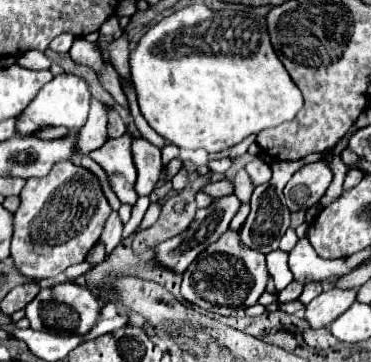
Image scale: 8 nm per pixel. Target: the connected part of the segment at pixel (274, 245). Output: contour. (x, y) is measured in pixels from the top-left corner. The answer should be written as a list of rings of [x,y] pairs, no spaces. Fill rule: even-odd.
[[[316,152],[298,161],[274,161],[274,163],[270,165],[274,175],[272,175],[272,179],[270,179],[268,183],[258,185],[258,187],[254,189],[252,203],[250,203],[250,207],[252,207],[252,209],[250,209],[250,215],[248,215],[246,223],[244,223],[242,229],[240,229],[240,239],[242,239],[242,243],[244,243],[246,247],[256,249],[256,251],[260,251],[260,253],[264,253],[264,255],[268,255],[270,251],[278,249],[280,237],[282,237],[282,235],[286,233],[286,229],[290,227],[290,211],[288,211],[288,207],[284,207],[284,193],[282,193],[282,189],[284,189],[284,185],[288,183],[288,179],[294,175],[294,171],[298,171],[300,167],[304,167],[304,165],[308,163],[321,160],[324,154],[325,152]]]

